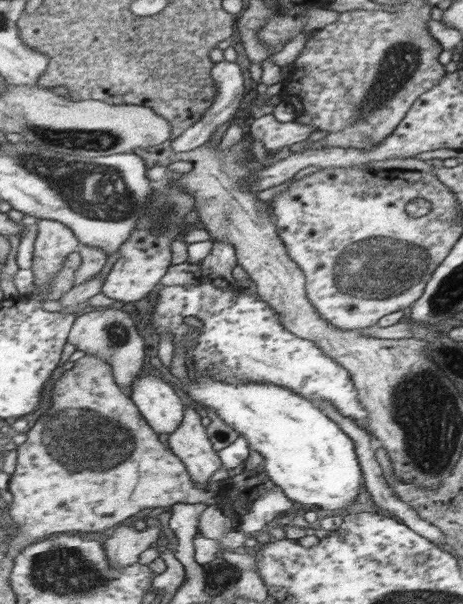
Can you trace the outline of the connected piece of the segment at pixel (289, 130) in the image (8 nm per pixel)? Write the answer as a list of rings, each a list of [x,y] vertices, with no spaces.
[[[268,113],[253,121],[251,136],[253,141],[263,143],[271,157],[283,147],[290,147],[293,143],[305,141],[314,130],[312,125],[303,125],[294,120],[279,122],[273,114]]]

